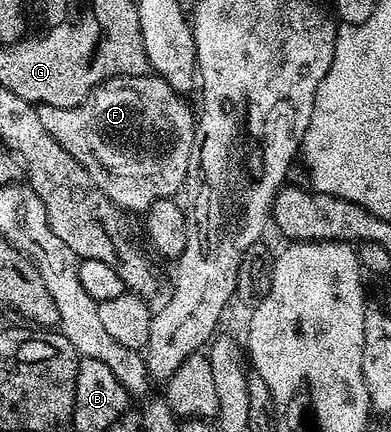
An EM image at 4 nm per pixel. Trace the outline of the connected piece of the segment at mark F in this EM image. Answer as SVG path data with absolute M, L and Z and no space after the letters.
M156 74L143 76L112 76L103 80L82 102L70 108L38 104L37 113L47 134L91 174L91 178L126 213L144 214L156 200L176 197L180 188L186 187L189 166L195 160L197 121L195 108L188 104L184 95L176 92L163 77Z

